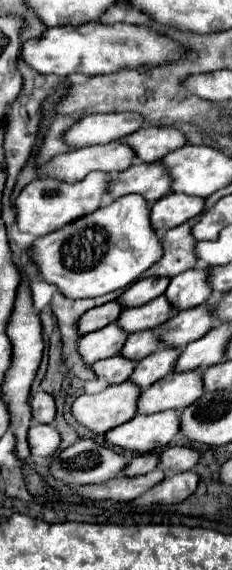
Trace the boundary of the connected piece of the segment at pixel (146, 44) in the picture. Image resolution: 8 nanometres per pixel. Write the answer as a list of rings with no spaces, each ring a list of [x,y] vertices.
[[[90,22],[78,28],[60,26],[60,28],[46,28],[46,32],[38,38],[24,42],[22,58],[24,62],[40,74],[56,74],[56,76],[70,76],[70,74],[110,74],[120,70],[120,66],[152,66],[158,62],[172,62],[184,54],[182,46],[170,42],[170,38],[152,32],[146,26],[132,26],[132,24],[100,24]]]

